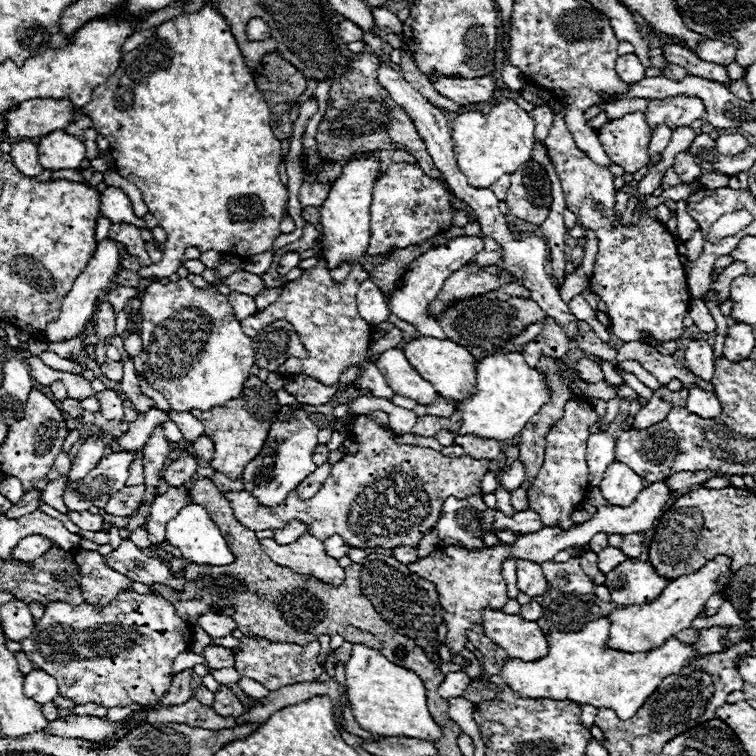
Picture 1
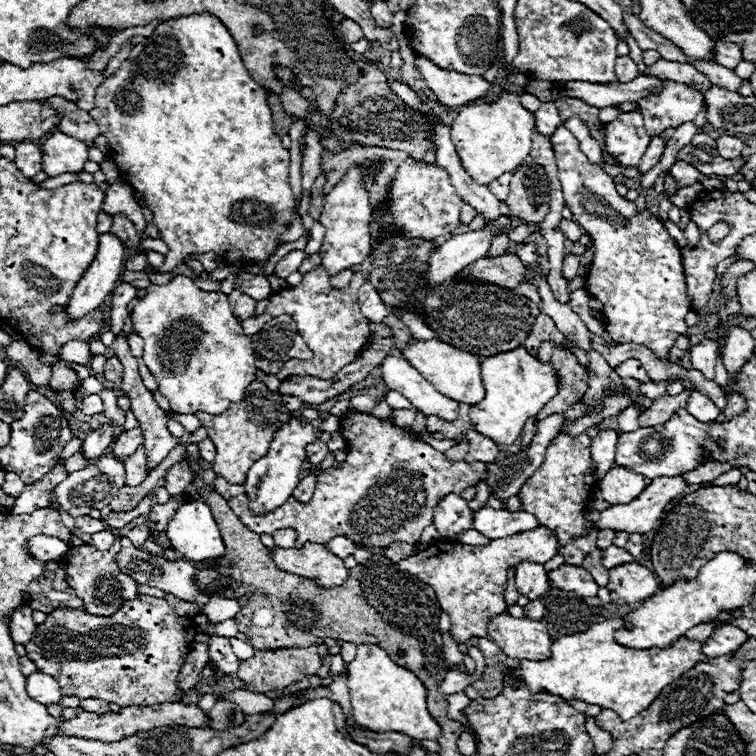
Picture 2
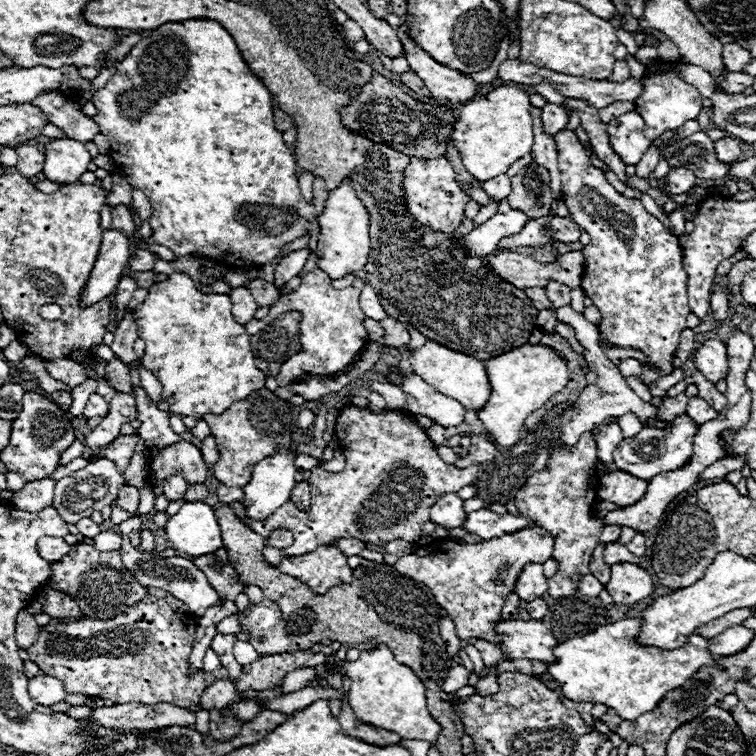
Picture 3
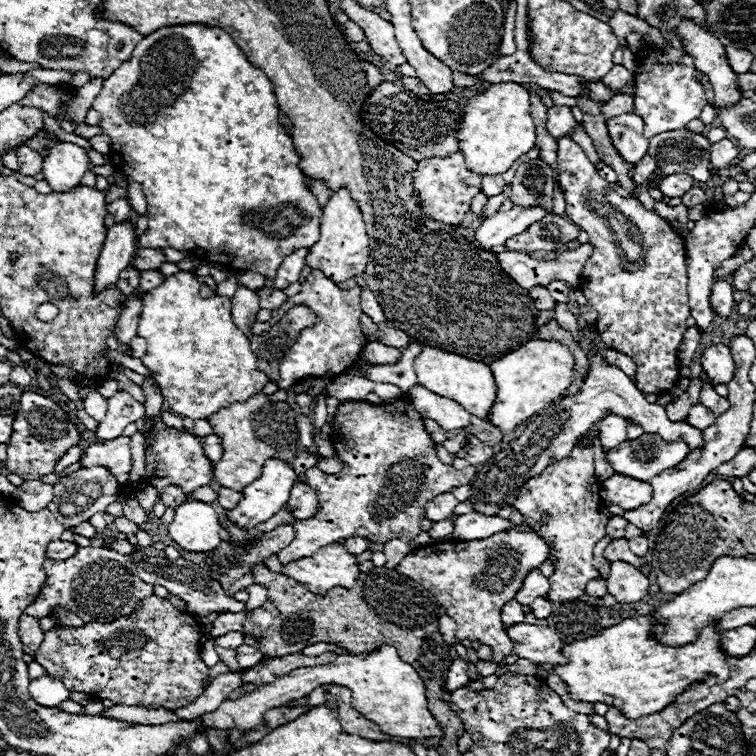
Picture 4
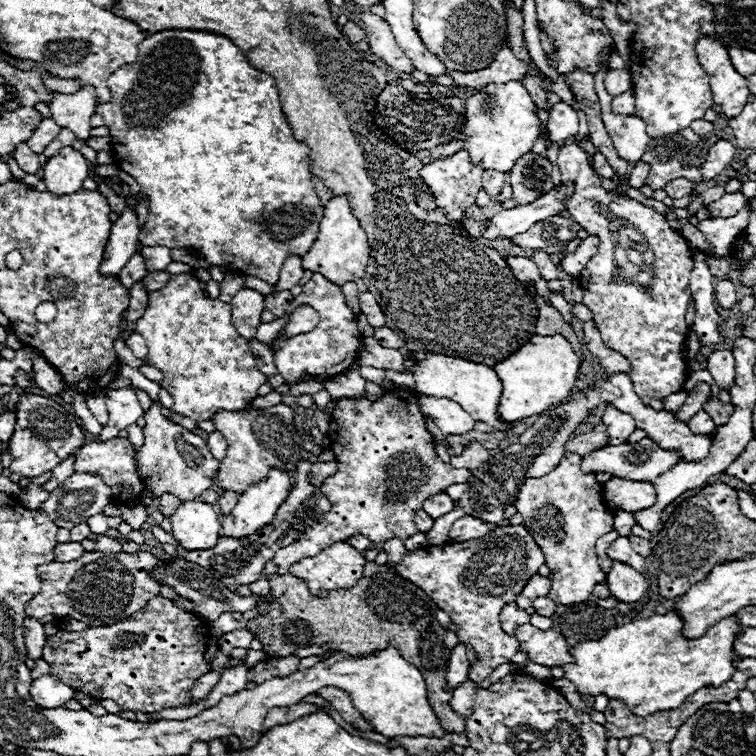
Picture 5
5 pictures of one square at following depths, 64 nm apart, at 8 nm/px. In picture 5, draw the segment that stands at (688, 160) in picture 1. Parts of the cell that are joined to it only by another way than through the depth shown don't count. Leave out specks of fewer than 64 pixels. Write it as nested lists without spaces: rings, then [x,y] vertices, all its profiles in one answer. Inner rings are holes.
[[[674,178],[672,182],[668,182],[668,186],[666,186],[664,190],[666,190],[666,194],[668,194],[670,198],[678,200],[678,198],[688,196],[688,194],[694,190],[692,186],[694,186],[694,184],[692,184],[692,182],[688,182],[686,178]]]

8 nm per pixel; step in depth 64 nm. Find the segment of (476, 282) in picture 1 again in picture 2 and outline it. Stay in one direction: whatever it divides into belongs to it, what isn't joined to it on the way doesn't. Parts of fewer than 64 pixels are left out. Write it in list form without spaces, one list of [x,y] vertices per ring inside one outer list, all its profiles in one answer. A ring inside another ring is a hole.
[[[502,254],[498,258],[482,258],[480,262],[470,264],[464,270],[464,276],[472,276],[486,282],[496,282],[500,286],[516,288],[524,282],[524,274],[528,268],[522,264],[516,254]]]

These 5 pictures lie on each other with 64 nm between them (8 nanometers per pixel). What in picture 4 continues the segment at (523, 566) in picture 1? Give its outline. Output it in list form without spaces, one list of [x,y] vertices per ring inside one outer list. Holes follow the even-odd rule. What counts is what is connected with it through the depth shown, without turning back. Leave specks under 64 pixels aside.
[[[532,570],[528,574],[528,578],[524,580],[524,586],[518,590],[516,594],[516,600],[522,604],[522,606],[528,606],[534,598],[538,596],[546,596],[550,590],[550,580],[546,576],[540,574],[540,570]]]

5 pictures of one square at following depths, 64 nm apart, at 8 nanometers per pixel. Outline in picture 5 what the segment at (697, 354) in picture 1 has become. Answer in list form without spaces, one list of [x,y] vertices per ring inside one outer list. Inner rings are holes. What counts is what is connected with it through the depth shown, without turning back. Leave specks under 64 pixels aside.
[[[728,350],[712,352],[708,356],[708,370],[718,388],[730,390],[730,386],[736,380],[736,362],[734,362],[732,352],[728,352]]]

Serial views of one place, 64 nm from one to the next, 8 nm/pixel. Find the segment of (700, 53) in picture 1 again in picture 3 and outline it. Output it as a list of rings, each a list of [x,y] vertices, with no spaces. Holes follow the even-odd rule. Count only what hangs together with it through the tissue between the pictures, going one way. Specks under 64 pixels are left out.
[[[724,44],[722,58],[724,58],[724,66],[726,66],[730,72],[740,72],[740,70],[744,70],[744,66],[752,60],[752,56],[748,54],[748,50],[744,50],[744,48],[736,46],[736,44]]]

